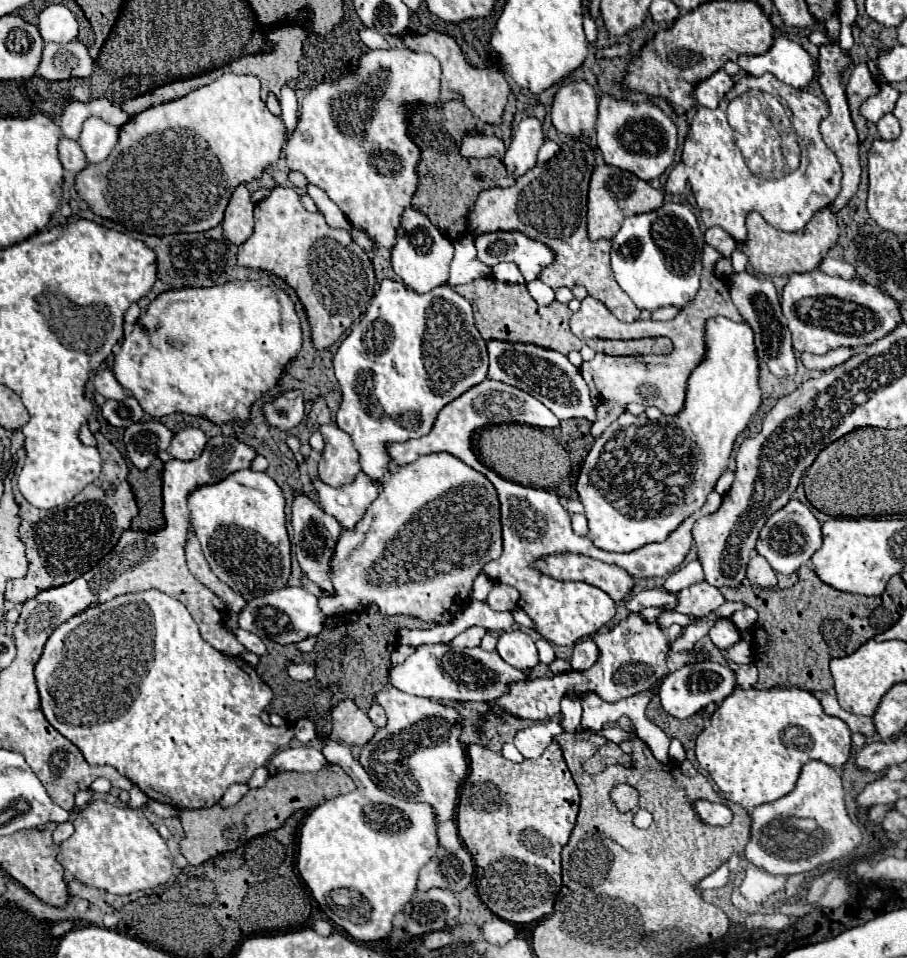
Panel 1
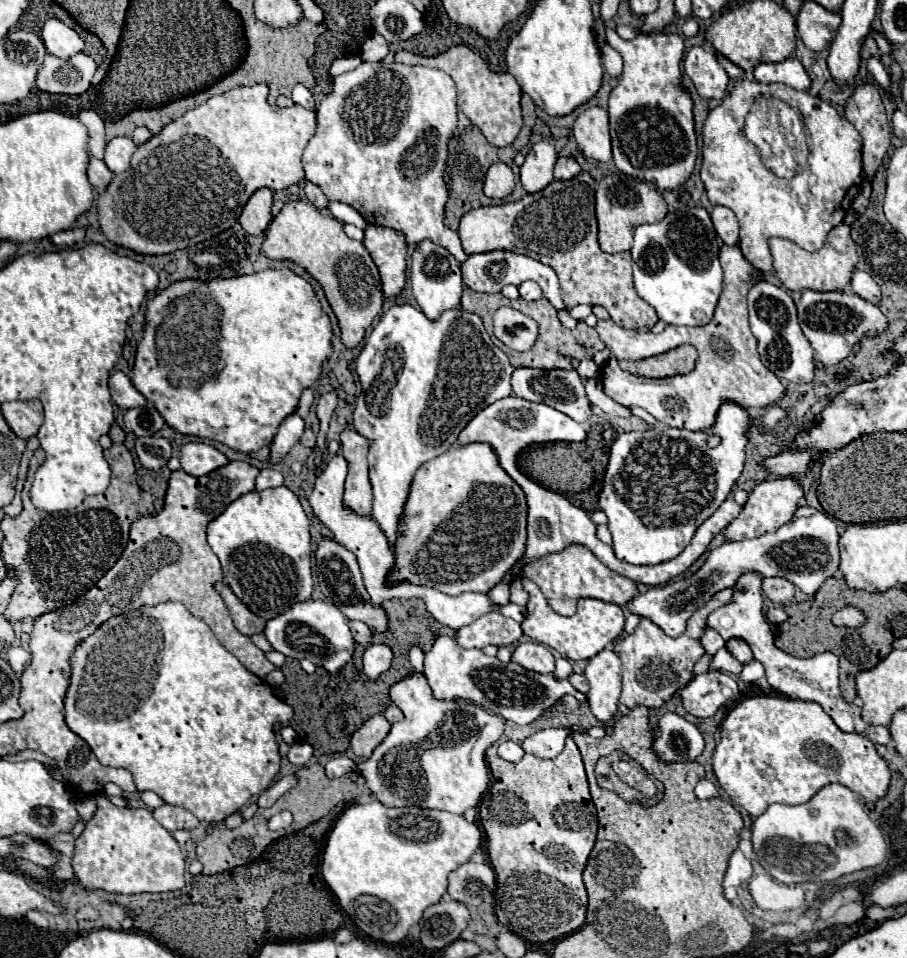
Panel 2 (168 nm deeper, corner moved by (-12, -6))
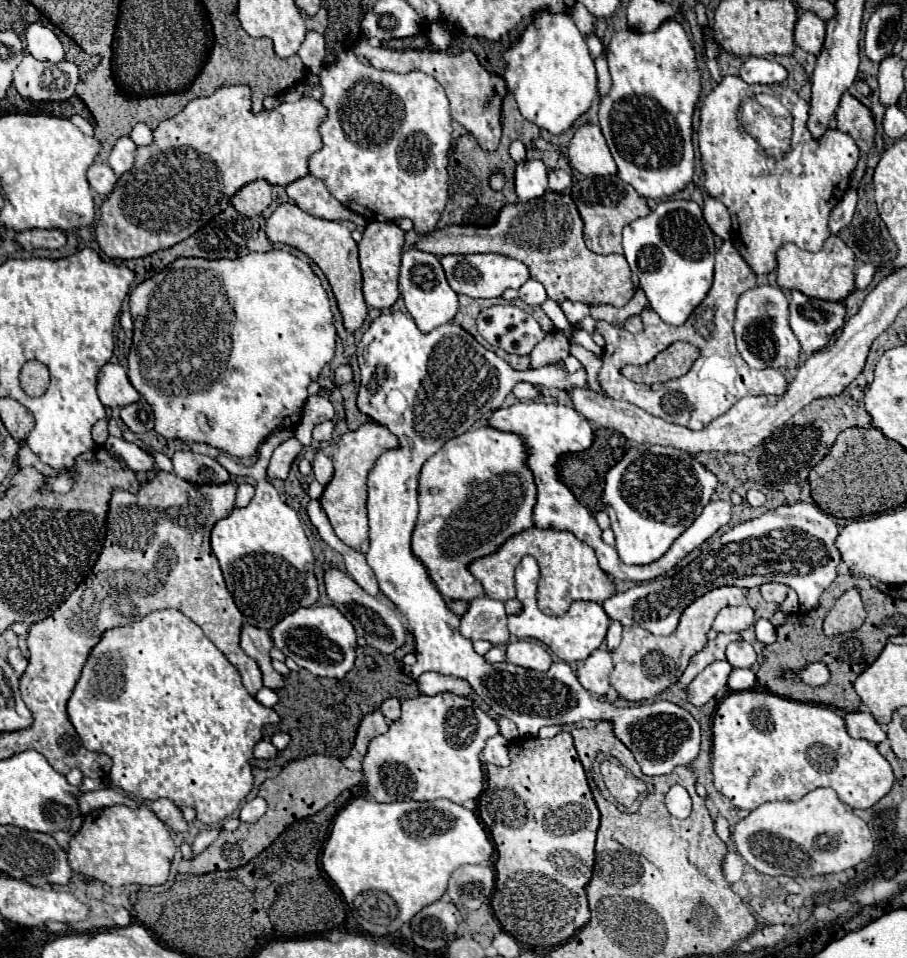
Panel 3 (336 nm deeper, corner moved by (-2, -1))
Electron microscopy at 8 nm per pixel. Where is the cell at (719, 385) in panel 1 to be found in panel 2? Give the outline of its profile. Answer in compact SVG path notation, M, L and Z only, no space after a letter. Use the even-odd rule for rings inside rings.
M726 402L708 432L648 428L620 434L610 450L600 510L592 514L596 524L608 524L616 558L636 566L662 564L676 558L690 544L696 528L728 498L742 474L748 428L748 410ZM708 434L718 434L722 444L708 448Z

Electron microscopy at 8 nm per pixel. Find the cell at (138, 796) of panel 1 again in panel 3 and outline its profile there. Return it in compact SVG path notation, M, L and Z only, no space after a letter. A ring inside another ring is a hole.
M156 799L150 803L150 809L156 813L156 817L166 823L172 831L186 831L188 823L182 819L180 809L170 799Z

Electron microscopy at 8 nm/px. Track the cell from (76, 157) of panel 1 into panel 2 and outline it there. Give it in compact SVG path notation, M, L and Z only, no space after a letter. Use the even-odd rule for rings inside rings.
M90 158L90 164L88 164L88 180L92 184L92 188L96 192L106 192L110 180L112 180L112 172L106 168L104 160L98 160L98 158Z

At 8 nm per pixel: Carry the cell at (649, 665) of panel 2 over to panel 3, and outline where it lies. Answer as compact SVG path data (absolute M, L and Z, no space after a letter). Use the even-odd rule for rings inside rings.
M718 587L708 591L704 597L696 599L682 613L678 629L668 637L656 637L646 629L642 629L640 625L626 627L620 645L614 651L610 651L614 661L614 671L610 675L612 687L626 701L640 703L646 699L654 699L682 677L690 657L696 655L706 645L706 635L712 627L716 613L726 605L742 605L742 603L744 603L744 591L740 587Z

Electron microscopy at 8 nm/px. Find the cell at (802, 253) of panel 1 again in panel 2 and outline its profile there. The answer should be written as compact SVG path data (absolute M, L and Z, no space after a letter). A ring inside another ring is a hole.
M840 224L836 226L818 252L806 252L798 244L784 240L784 238L772 238L770 250L774 258L774 272L778 274L780 282L788 290L818 290L818 292L842 292L848 288L852 272L858 264L858 254L854 248L854 242L850 238L850 226Z

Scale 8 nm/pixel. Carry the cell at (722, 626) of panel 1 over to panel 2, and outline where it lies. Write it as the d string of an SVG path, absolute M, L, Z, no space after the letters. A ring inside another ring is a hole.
M738 638L728 640L728 642L726 642L726 648L728 648L730 654L732 654L738 662L742 662L742 664L748 664L748 662L754 658L752 652L750 652L750 646L748 646L744 640L738 640Z

